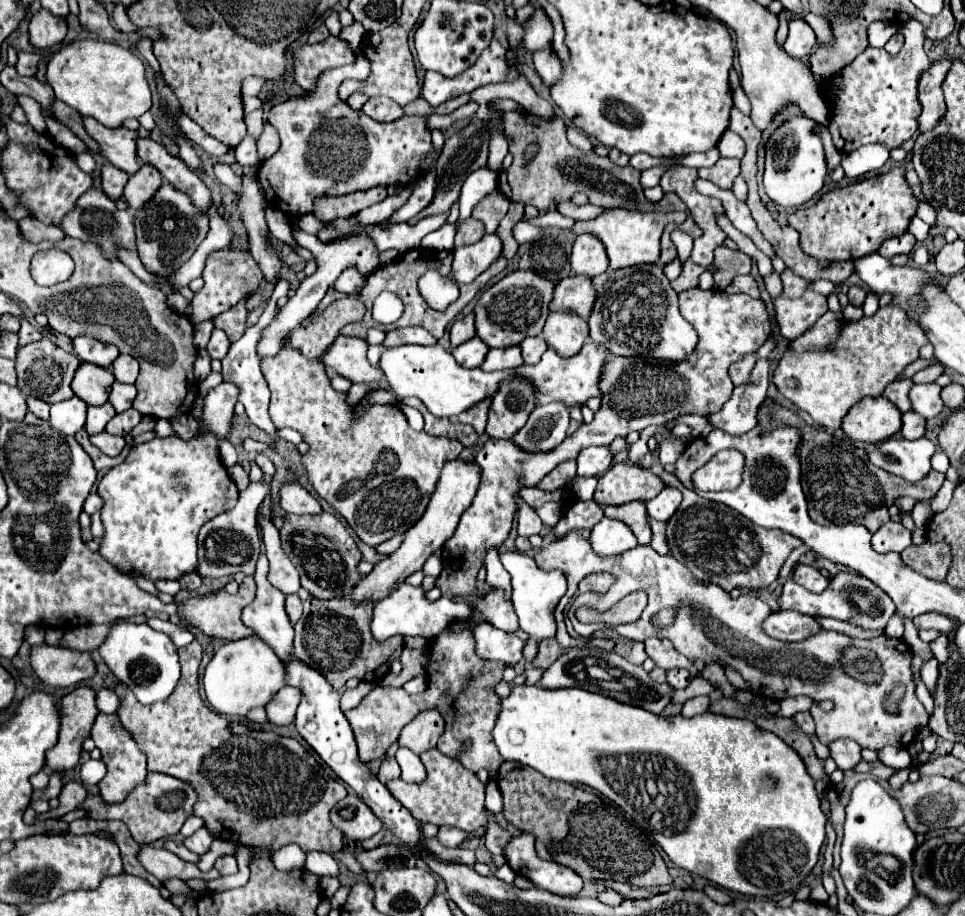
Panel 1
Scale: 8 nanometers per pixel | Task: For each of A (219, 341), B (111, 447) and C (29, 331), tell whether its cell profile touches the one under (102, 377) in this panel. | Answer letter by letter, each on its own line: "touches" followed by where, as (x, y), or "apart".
A: apart
B: apart
C: apart

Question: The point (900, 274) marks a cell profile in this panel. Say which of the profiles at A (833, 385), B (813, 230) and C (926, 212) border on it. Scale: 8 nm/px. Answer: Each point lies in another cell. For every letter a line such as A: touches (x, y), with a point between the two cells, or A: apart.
A: touches (905, 313)
B: touches (866, 255)
C: apart

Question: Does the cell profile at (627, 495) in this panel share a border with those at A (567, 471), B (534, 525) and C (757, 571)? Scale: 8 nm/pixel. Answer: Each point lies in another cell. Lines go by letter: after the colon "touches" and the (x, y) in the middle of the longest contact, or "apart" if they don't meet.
A: apart
B: apart
C: touches (659, 477)

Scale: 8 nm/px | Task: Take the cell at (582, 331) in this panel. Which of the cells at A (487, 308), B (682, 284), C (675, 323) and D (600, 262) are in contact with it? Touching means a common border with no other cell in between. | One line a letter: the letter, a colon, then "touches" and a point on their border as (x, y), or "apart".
A: touches (544, 323)
B: apart
C: touches (589, 330)
D: apart

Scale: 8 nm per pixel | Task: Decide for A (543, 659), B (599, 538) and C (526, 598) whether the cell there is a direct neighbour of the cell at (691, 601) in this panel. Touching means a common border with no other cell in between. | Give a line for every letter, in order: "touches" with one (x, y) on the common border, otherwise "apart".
A: touches (559, 643)
B: touches (608, 555)
C: touches (561, 596)

